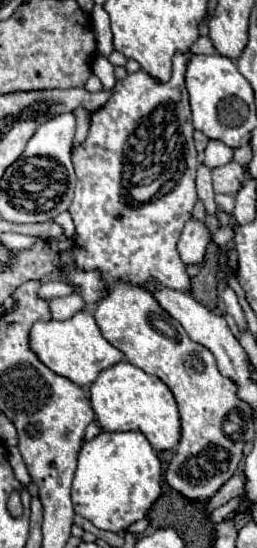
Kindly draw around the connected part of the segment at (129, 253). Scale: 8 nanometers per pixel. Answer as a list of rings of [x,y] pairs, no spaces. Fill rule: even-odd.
[[[176,54],[172,78],[160,84],[146,72],[138,70],[128,74],[124,80],[116,80],[112,88],[112,98],[92,114],[90,130],[82,144],[72,148],[72,164],[76,170],[76,190],[74,200],[68,208],[74,226],[74,260],[84,270],[100,268],[106,280],[126,280],[132,284],[146,284],[148,278],[156,278],[160,284],[186,292],[190,278],[186,266],[178,256],[176,242],[182,234],[184,224],[192,218],[192,208],[198,200],[194,178],[198,168],[198,152],[192,140],[192,114],[188,104],[188,90],[184,86],[188,54]],[[158,180],[158,190],[148,202],[136,202],[130,194],[132,188],[152,184]]]

